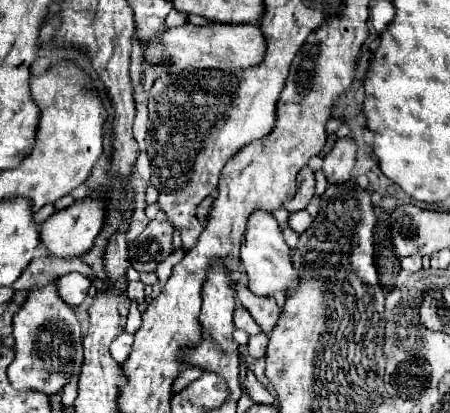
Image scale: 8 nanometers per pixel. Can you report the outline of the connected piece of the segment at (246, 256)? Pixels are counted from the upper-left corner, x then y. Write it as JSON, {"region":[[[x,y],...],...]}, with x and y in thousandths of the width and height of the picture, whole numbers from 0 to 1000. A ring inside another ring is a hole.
{"region":[[[564,513],[556,523],[533,600],[533,625],[551,663],[551,697],[573,717],[609,717],[613,707],[640,707],[640,697],[658,697],[667,688],[658,649],[644,630],[644,600],[631,586],[618,538],[596,513]]]}

